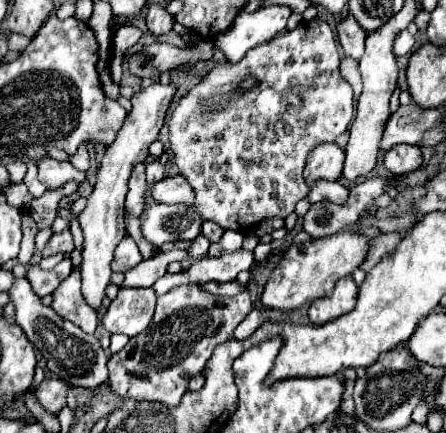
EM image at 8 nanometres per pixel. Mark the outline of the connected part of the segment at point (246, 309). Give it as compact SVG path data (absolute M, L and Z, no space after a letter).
M177 286L157 298L151 324L131 338L123 350L109 358L109 386L121 398L153 400L165 406L177 406L187 392L193 376L201 374L215 346L227 342L233 330L253 310L249 292L235 298L223 298L201 290L199 286Z

